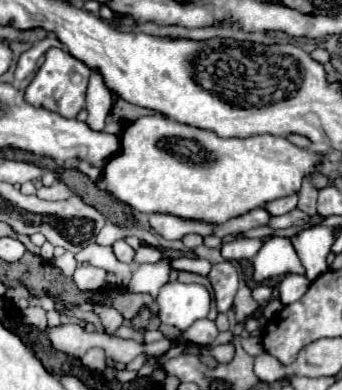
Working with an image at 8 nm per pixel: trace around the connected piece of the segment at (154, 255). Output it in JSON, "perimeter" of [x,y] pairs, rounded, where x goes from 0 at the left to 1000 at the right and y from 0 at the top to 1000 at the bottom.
{"perimeter":[[[412,628],[401,644],[395,644],[395,674],[453,674],[477,659],[477,649],[453,633],[436,633],[436,628]]]}

